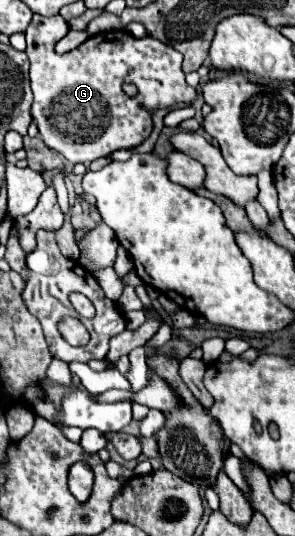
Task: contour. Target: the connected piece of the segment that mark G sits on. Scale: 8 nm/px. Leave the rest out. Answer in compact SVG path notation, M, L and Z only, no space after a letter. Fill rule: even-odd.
M34 16L26 28L26 54L30 60L30 74L32 74L32 116L38 124L42 140L46 146L60 152L72 164L90 164L96 158L110 156L120 148L136 148L146 140L146 134L152 132L152 110L160 108L160 102L184 102L190 98L188 94L198 94L196 88L188 86L184 80L184 72L180 68L182 56L172 46L152 38L134 38L130 32L124 30L110 30L88 38L76 49L56 54L56 42L66 36L68 24L66 20L56 16ZM134 84L138 88L136 96L128 96L122 86Z

